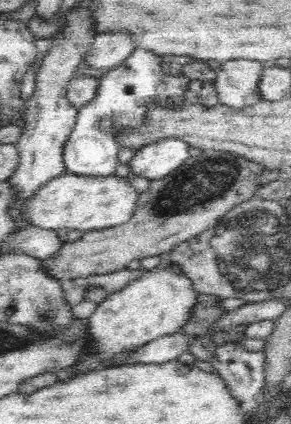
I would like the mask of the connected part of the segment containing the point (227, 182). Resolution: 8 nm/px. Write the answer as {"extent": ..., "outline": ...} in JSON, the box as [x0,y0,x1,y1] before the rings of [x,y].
{"extent":[40,151,262,280],"outline":[[[202,151],[200,156],[189,156],[180,168],[160,180],[155,180],[146,192],[138,195],[130,220],[114,228],[86,233],[75,242],[60,244],[58,252],[54,252],[50,258],[40,260],[40,268],[50,279],[76,280],[94,274],[100,276],[120,272],[132,260],[169,253],[180,242],[204,232],[207,228],[213,228],[233,206],[252,198],[261,186],[256,179],[262,170],[260,165],[230,153]]]}

